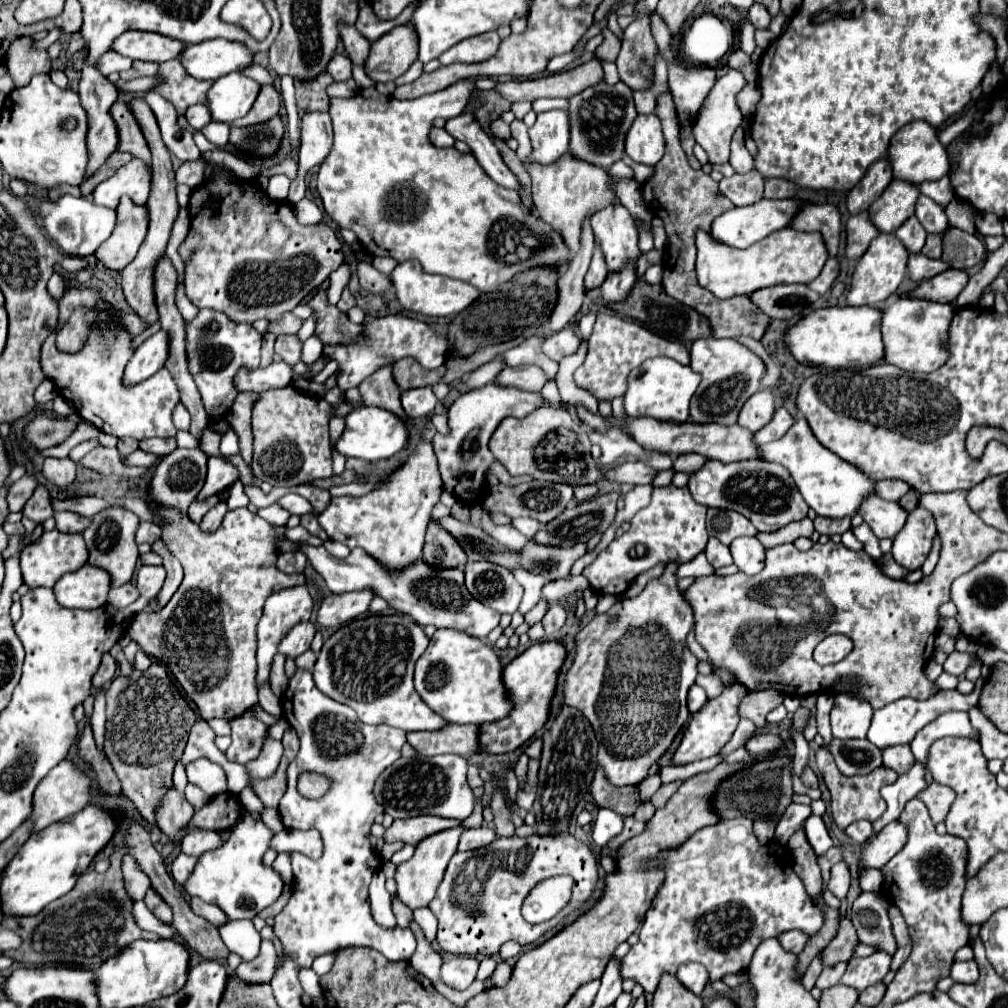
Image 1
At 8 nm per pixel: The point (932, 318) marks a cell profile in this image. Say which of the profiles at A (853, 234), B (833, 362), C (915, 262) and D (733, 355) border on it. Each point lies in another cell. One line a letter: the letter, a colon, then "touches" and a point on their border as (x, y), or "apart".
A: apart
B: touches (881, 334)
C: apart
D: apart

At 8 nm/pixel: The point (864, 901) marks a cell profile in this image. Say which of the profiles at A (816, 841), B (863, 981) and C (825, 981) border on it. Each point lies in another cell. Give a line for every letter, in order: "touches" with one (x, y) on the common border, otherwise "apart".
A: apart
B: touches (885, 951)
C: apart

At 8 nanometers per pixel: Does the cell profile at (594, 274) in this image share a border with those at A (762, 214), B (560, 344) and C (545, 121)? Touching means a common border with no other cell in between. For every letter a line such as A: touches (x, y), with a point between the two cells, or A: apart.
A: apart
B: apart
C: apart

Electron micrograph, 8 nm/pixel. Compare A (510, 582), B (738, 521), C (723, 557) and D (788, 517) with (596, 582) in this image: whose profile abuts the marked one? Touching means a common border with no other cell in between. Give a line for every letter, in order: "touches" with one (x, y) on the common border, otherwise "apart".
A: apart
B: touches (705, 523)
C: touches (706, 543)
D: touches (694, 499)

